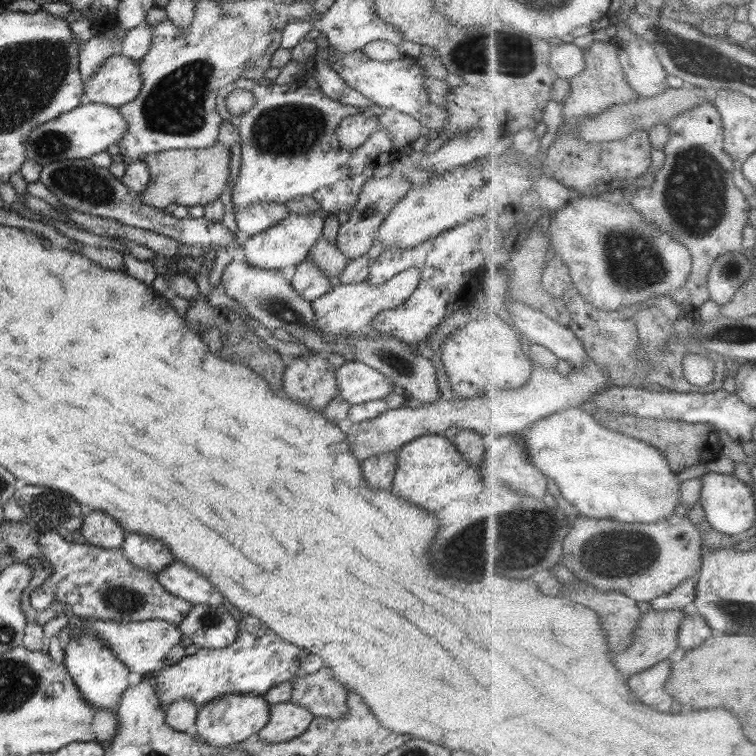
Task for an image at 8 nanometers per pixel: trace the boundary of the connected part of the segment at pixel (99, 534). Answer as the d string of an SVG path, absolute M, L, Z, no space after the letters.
M99 510L85 513L80 534L86 542L94 546L109 549L120 549L124 542L126 531L112 516Z

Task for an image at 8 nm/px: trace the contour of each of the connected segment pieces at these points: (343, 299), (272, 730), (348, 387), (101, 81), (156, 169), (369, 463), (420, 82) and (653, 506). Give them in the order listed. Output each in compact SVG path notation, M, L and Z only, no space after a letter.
M412 267L399 272L380 286L372 286L367 281L351 285L333 284L328 292L311 302L315 314L315 327L323 334L341 334L342 336L370 329L370 322L374 316L382 309L390 310L402 306L417 289L420 279L420 271Z
M290 701L271 705L268 724L257 735L264 742L288 742L306 731L314 717L307 708Z
M347 361L336 369L339 395L348 405L360 405L386 398L392 381L378 370L360 362Z
M118 53L107 58L89 79L83 81L83 94L91 103L113 107L132 102L141 88L137 62Z
M221 142L206 149L164 150L148 155L143 161L149 170L150 182L140 192L139 199L148 206L163 209L169 204L203 207L207 202L216 200L228 182L228 164L231 150Z
M397 450L372 456L361 462L362 475L372 490L390 490L397 463Z
M330 44L327 46L325 56L332 70L335 70L348 86L369 98L376 107L393 109L412 116L430 133L439 134L441 129L444 130L449 116L433 116L444 108L430 102L425 82L426 72L417 59L403 56L400 59L378 64L368 58L361 49L343 53Z
M578 407L562 410L533 426L520 434L527 439L531 461L556 481L562 496L566 496L582 516L636 524L660 522L682 512L681 489L684 482L679 482L668 458L652 443L612 430L600 422L593 412Z

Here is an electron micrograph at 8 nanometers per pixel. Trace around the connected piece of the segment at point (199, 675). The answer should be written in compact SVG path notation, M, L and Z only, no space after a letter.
M239 614L237 621L238 636L232 646L226 646L220 650L199 648L195 654L184 655L178 662L170 666L166 665L163 669L149 673L149 676L151 676L155 682L155 693L165 708L170 705L171 702L176 702L183 698L195 702L197 706L201 708L220 695L228 693L263 695L273 686L278 686L297 674L302 661L309 655L304 649L280 638L273 630L264 626L258 618L240 616Z

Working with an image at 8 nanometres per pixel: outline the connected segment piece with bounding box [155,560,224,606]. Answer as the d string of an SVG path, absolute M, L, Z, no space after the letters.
M174 561L155 574L156 580L168 591L188 600L193 605L209 604L218 606L224 604L224 596L204 576L192 570L183 562Z

